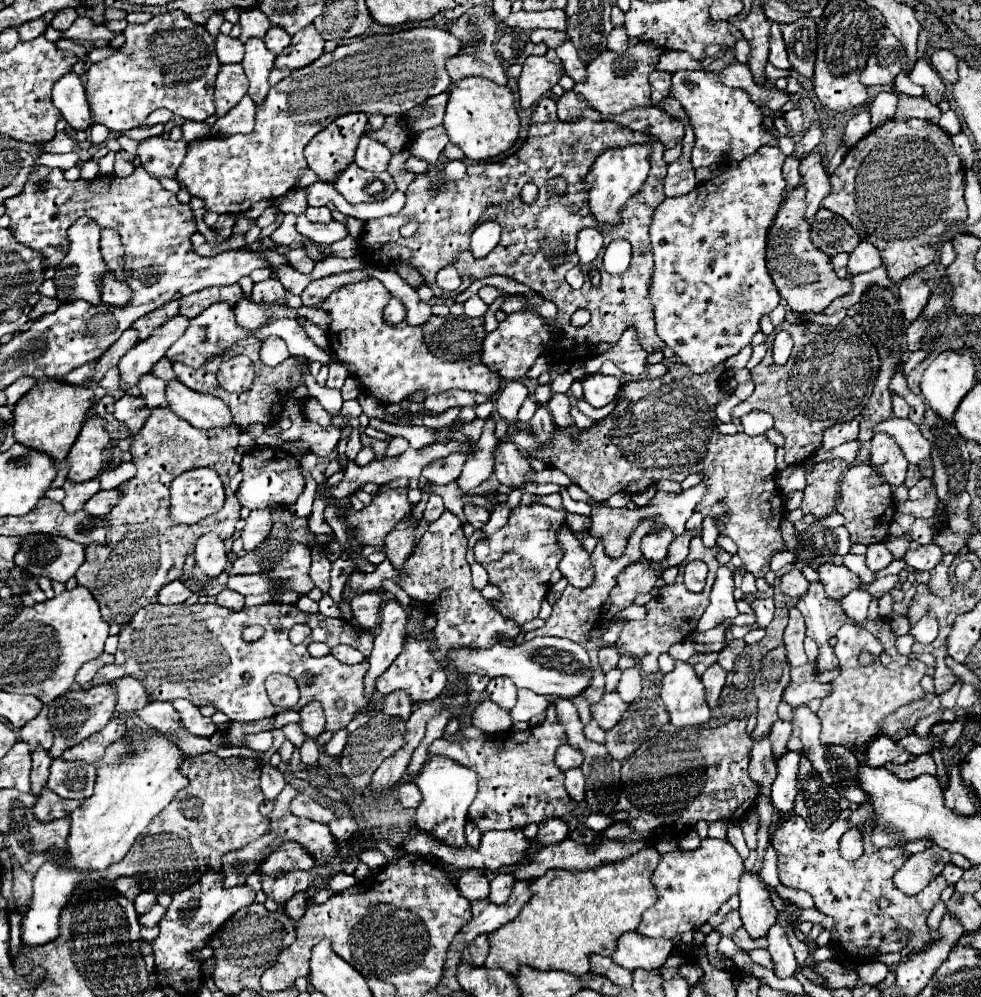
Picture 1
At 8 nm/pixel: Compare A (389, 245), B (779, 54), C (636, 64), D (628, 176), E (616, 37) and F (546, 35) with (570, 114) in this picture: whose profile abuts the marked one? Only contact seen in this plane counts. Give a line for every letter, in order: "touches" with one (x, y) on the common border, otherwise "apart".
A: touches (579, 119)
B: apart
C: touches (587, 105)
D: apart
E: apart
F: apart

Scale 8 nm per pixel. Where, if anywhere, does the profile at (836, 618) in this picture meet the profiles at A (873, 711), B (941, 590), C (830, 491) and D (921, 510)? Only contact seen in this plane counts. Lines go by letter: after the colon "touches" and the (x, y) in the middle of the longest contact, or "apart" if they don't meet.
A: touches (836, 656)
B: apart
C: apart
D: apart

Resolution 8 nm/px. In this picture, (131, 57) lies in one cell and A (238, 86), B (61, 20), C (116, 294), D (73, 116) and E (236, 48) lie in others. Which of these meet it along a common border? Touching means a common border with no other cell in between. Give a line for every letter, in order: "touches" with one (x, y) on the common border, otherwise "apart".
A: touches (214, 88)
B: apart
C: apart
D: touches (87, 101)
E: touches (215, 52)

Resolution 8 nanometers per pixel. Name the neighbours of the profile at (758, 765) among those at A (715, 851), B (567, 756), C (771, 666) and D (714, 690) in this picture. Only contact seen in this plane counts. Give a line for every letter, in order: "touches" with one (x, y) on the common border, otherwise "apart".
A: apart
B: apart
C: touches (760, 738)
D: apart

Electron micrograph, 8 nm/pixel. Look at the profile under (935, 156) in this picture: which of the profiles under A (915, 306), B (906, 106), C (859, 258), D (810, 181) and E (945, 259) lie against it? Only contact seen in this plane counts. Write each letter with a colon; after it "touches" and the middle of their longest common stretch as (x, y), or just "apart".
A: touches (909, 275)
B: touches (915, 118)
C: touches (875, 248)
D: touches (828, 194)
E: touches (938, 251)

